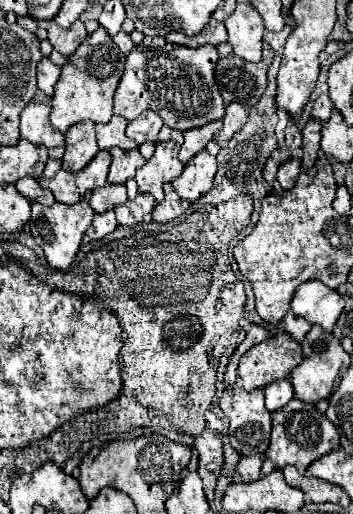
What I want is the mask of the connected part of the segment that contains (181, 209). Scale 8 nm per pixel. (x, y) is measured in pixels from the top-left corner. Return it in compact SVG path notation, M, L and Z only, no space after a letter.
M167 183L167 187L163 187L163 189L165 189L165 201L159 203L155 207L153 215L151 215L155 223L169 223L169 221L181 217L189 209L189 203L183 201L183 199L179 199L179 195L171 187L171 183Z

